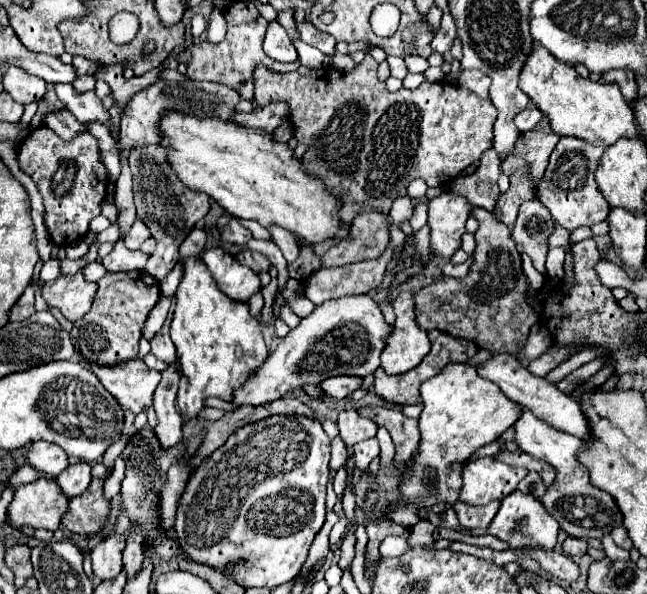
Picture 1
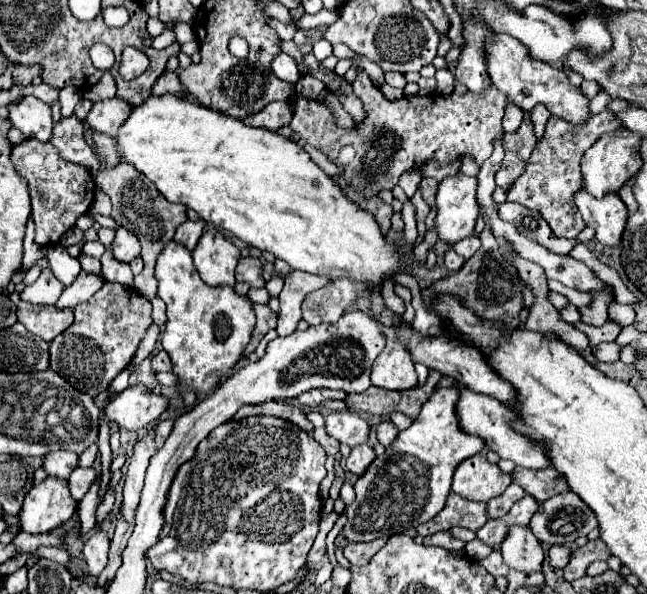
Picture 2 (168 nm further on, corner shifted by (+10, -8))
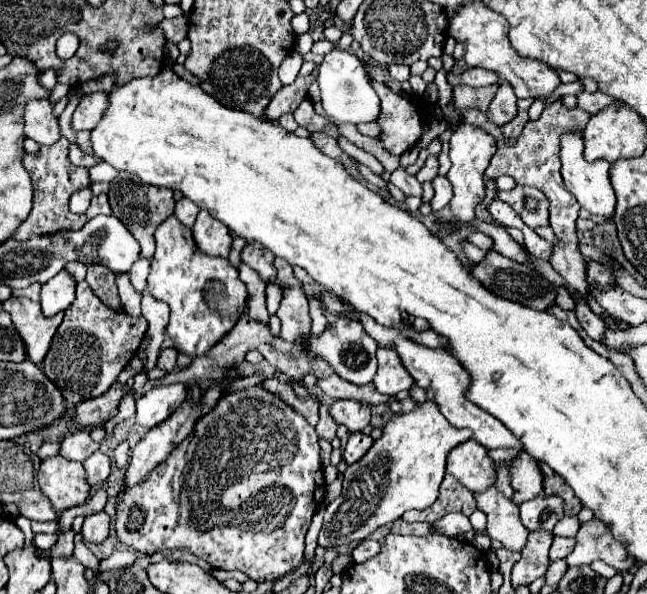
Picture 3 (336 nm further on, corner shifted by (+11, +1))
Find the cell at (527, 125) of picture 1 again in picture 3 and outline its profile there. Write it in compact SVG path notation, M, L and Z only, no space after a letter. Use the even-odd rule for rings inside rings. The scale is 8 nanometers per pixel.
M499 79L499 81L501 81L501 87L499 87L495 99L489 105L489 111L491 111L489 121L497 123L497 125L505 125L517 113L517 105L515 105L517 103L517 97L513 93L513 87L505 79Z

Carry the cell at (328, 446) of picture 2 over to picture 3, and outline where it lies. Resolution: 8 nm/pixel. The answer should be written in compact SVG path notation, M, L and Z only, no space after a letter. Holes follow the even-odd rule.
M321 405L321 409L319 409L319 423L317 423L317 427L315 427L315 431L317 431L317 435L319 437L323 437L323 439L327 439L327 441L333 441L335 439L335 433L337 433L337 423L333 421L333 417L329 415L329 405Z

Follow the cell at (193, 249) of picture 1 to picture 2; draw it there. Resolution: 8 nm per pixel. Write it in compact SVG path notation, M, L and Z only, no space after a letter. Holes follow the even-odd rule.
M186 220L184 224L180 224L180 226L176 228L174 240L180 242L180 244L186 244L188 250L194 250L198 238L200 238L202 232L204 232L204 224L206 224L206 222L202 222L202 220L194 220L194 222L192 222L192 220Z

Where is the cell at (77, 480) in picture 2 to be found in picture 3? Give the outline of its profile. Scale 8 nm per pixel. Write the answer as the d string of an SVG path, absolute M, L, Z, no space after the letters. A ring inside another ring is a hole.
M95 451L91 457L87 457L87 461L83 463L83 469L87 473L87 481L91 487L101 485L111 473L111 459L105 453Z

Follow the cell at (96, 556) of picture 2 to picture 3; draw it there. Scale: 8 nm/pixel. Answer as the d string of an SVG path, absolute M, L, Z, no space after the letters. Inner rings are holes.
M105 511L89 515L81 527L81 535L85 543L103 543L109 535L109 515Z

